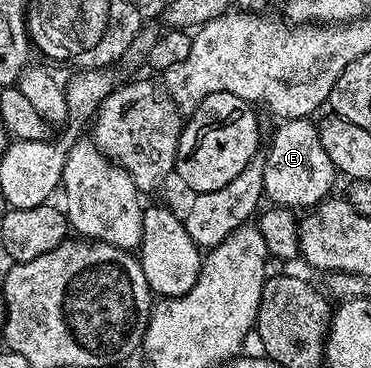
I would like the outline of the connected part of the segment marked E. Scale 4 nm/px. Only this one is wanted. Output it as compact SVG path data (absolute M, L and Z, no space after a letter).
M300 117L290 121L281 121L269 141L269 150L264 150L263 183L264 196L269 197L274 206L305 211L316 207L334 192L333 177L335 170L323 143L319 143L317 125L310 118Z

